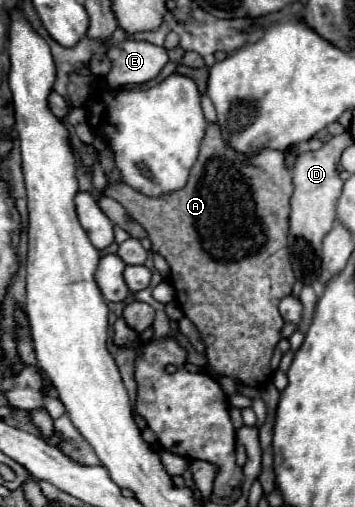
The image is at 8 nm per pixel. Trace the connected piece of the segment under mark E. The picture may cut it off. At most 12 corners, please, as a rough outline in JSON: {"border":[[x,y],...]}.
{"border":[[147,41],[107,49],[109,89],[159,77],[169,57]]}

